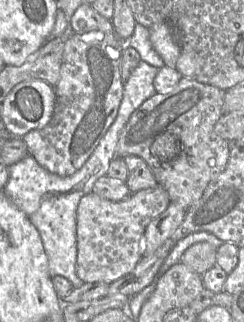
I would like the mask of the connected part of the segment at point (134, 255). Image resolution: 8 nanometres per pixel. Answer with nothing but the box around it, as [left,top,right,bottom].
[76,186,169,283]

